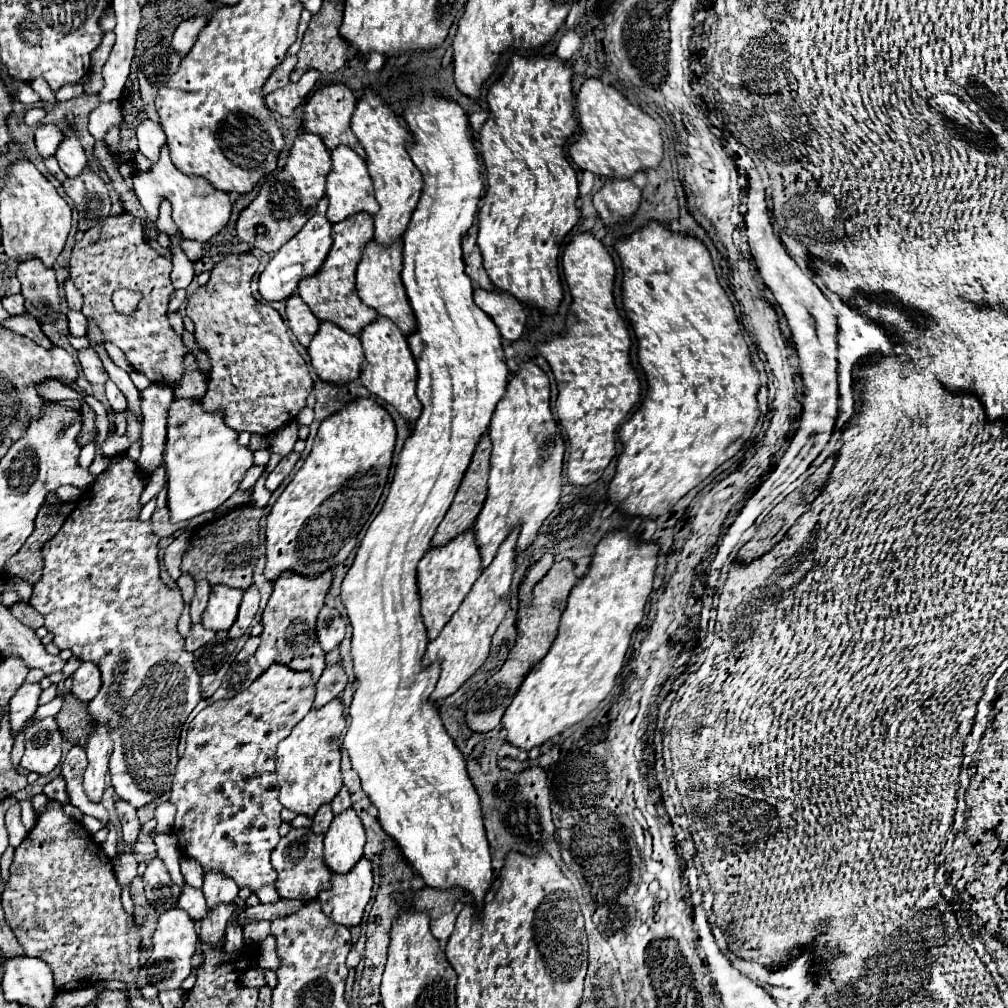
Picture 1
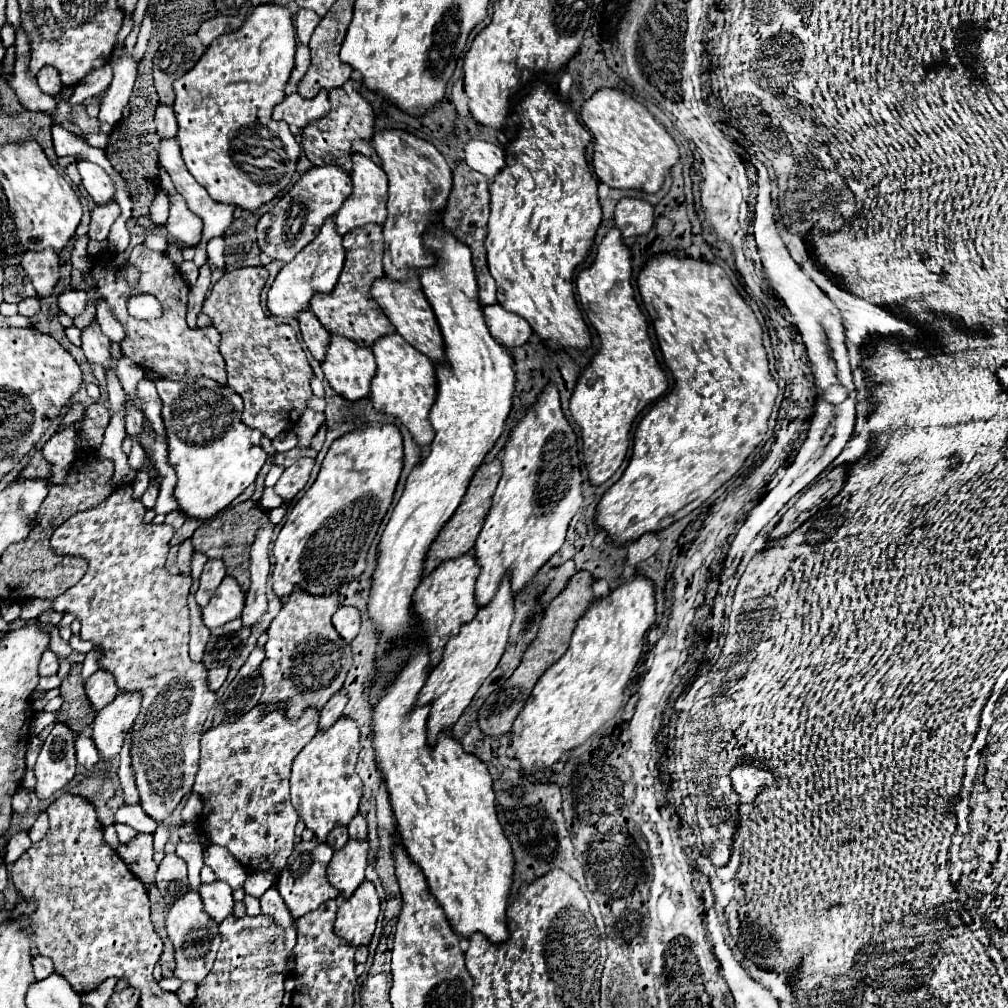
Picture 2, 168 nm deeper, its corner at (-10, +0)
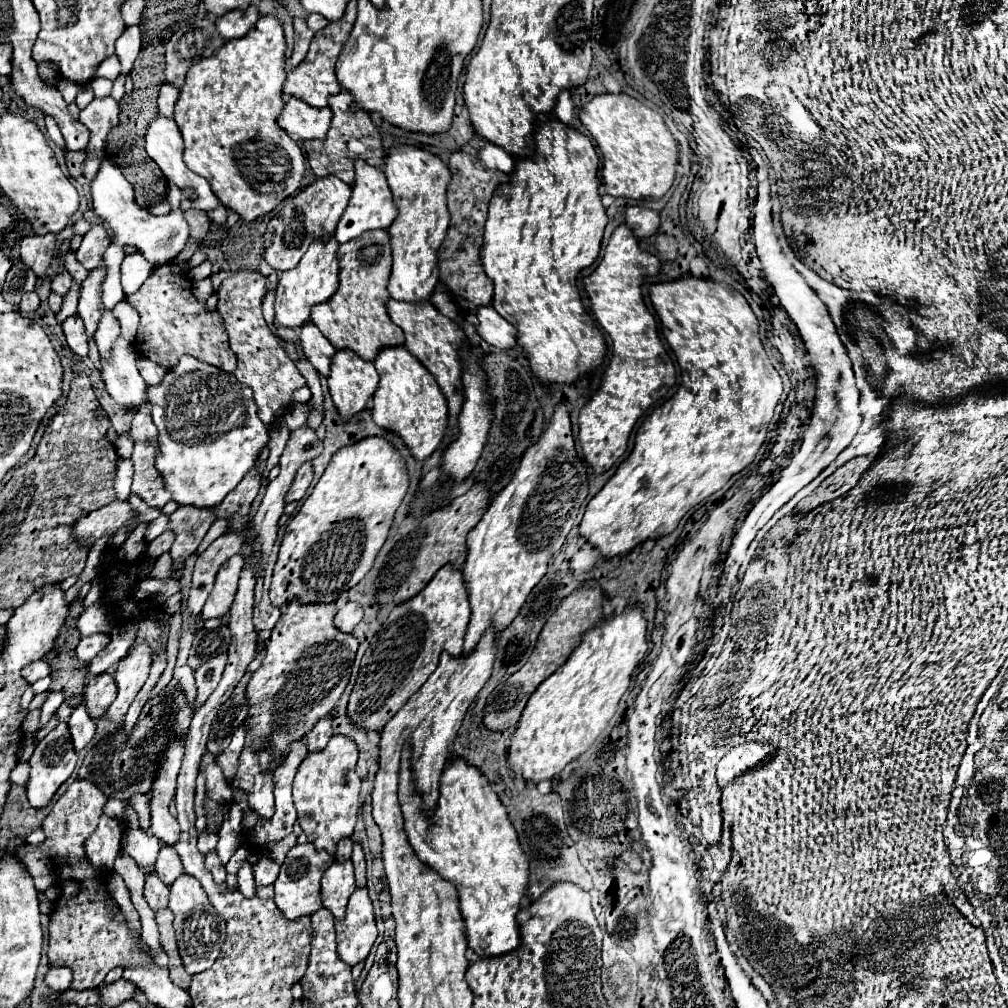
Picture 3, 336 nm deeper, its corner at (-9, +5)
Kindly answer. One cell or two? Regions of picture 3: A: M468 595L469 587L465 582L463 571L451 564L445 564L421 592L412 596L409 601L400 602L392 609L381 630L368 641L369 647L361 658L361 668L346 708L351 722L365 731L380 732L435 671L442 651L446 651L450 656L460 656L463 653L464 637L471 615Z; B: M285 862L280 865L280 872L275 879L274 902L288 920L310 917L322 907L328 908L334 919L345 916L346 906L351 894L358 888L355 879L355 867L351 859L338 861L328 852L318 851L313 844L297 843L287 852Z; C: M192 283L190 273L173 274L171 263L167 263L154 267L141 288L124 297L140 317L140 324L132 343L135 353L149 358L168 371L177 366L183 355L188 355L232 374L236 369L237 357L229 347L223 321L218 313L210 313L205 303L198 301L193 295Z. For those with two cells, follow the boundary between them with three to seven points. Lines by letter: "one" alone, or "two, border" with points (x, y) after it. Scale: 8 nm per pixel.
A: one
B: two, border (334, 860), (324, 870), (320, 879), (319, 889), (322, 906)
C: one

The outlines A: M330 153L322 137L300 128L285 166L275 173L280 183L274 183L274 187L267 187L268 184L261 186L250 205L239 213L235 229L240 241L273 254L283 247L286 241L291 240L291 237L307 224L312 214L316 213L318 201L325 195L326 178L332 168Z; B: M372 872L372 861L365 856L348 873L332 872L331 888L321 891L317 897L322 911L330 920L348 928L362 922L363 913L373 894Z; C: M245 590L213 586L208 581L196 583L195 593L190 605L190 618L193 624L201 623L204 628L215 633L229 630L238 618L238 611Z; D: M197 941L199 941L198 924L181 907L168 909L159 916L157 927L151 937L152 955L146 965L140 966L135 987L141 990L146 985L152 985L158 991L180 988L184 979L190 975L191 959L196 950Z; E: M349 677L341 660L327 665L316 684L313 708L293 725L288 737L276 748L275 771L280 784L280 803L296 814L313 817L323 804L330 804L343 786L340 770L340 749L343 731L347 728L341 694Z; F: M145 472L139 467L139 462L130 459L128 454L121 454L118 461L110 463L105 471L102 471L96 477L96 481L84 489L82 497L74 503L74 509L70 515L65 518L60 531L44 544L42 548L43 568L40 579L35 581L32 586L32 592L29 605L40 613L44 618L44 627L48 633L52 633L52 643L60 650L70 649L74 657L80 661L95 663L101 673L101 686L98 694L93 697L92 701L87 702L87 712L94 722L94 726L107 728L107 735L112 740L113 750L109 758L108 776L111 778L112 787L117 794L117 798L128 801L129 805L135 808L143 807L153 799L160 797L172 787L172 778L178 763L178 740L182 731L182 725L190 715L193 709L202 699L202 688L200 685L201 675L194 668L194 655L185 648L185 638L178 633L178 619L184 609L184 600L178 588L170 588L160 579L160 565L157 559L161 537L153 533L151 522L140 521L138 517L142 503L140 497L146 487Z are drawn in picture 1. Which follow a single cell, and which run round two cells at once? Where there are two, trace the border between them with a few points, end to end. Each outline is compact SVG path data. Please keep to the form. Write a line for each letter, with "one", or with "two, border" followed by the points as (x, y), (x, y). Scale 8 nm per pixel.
A: one
B: one
C: two, border (212, 585), (207, 604), (201, 616), (201, 622)
D: one
E: two, border (340, 696), (338, 695), (324, 704), (313, 708)
F: one

